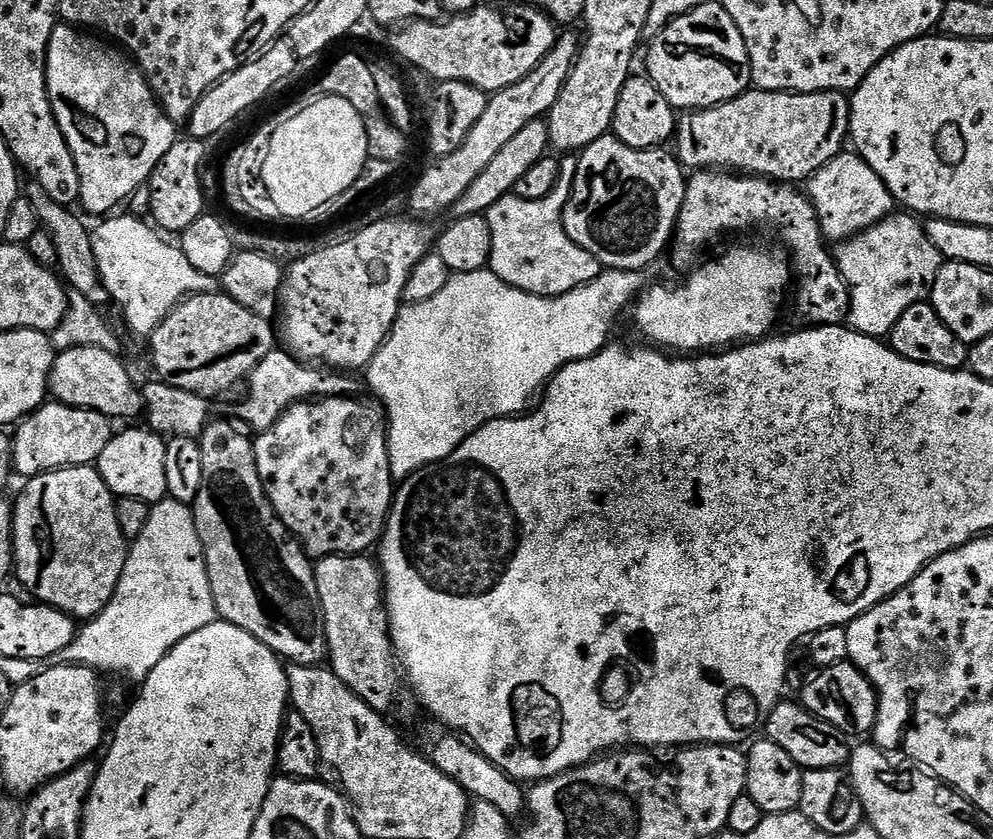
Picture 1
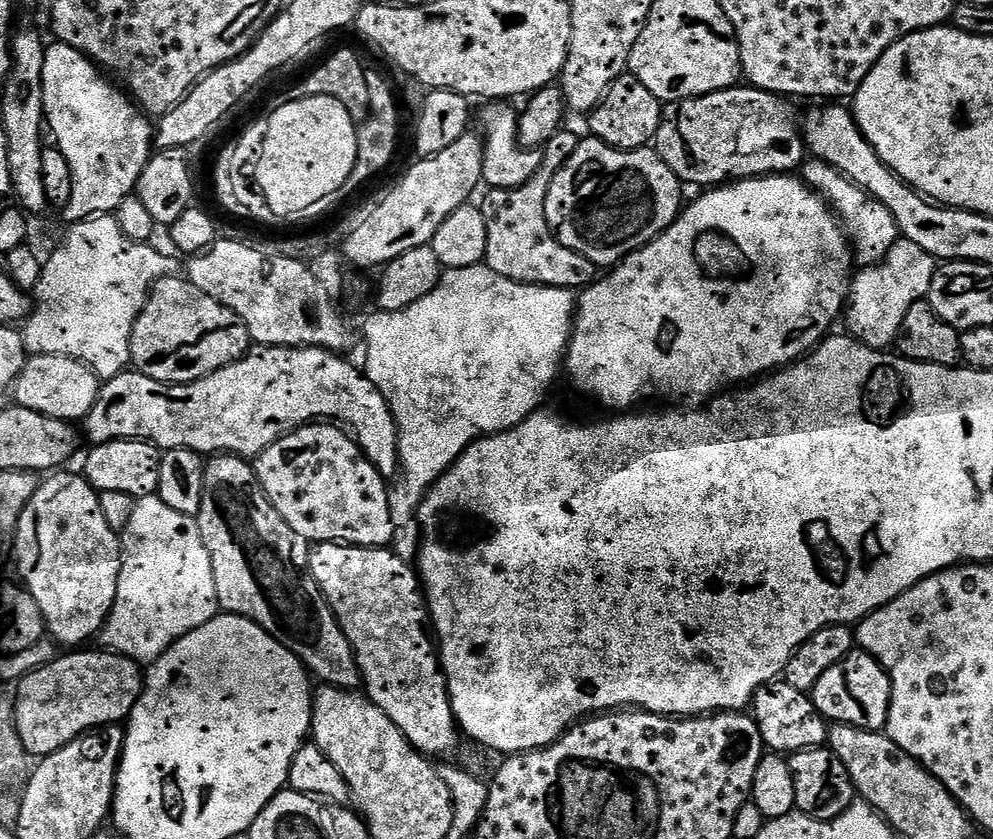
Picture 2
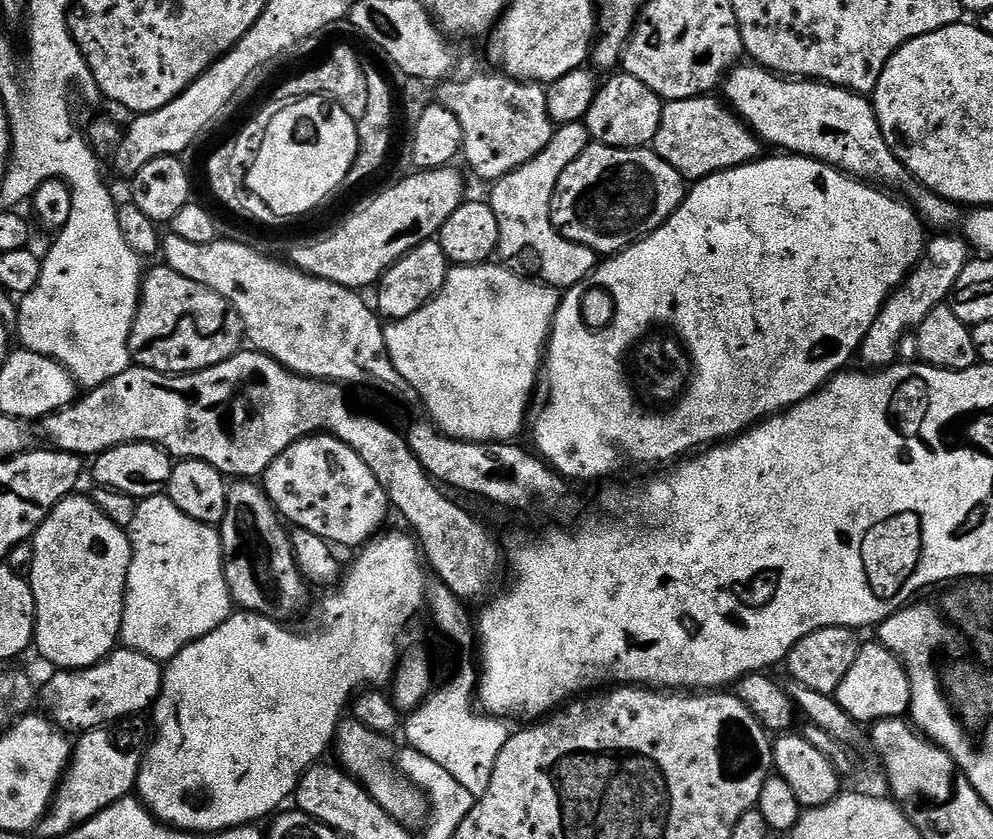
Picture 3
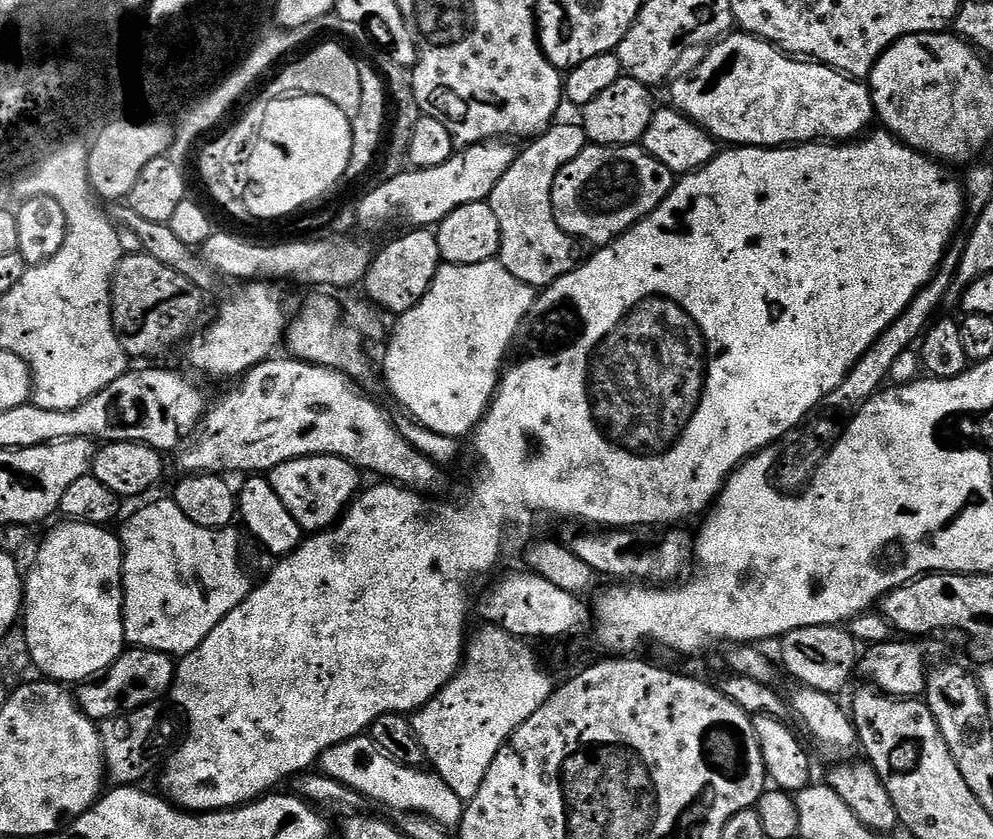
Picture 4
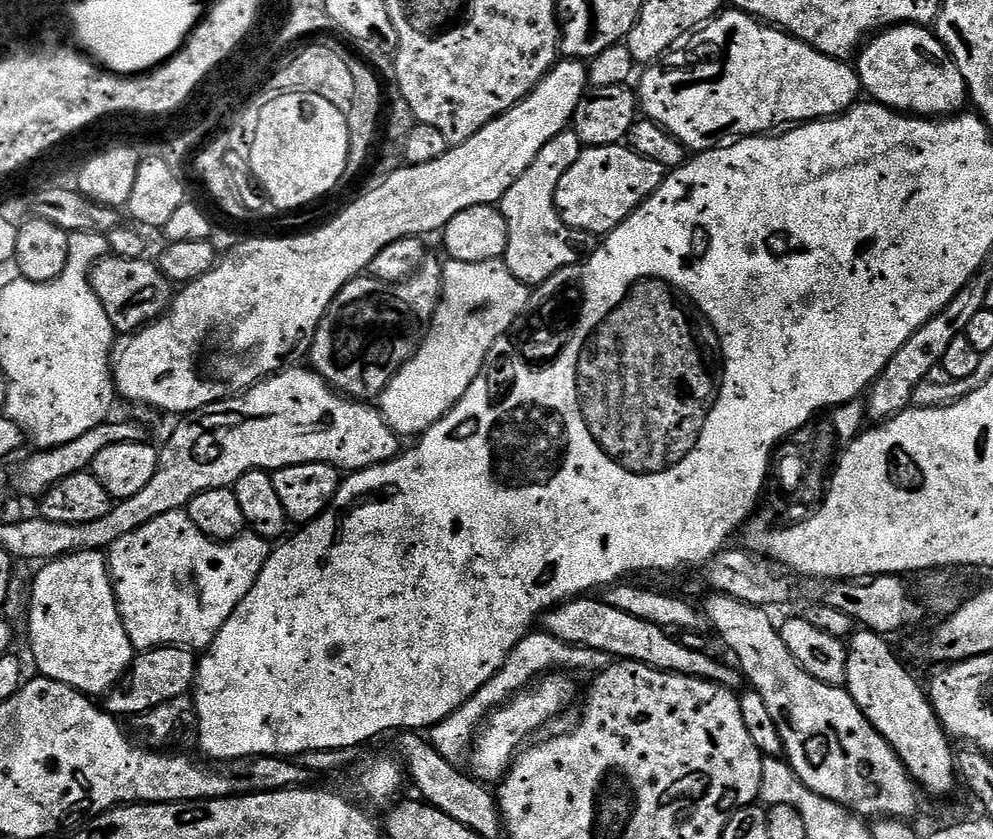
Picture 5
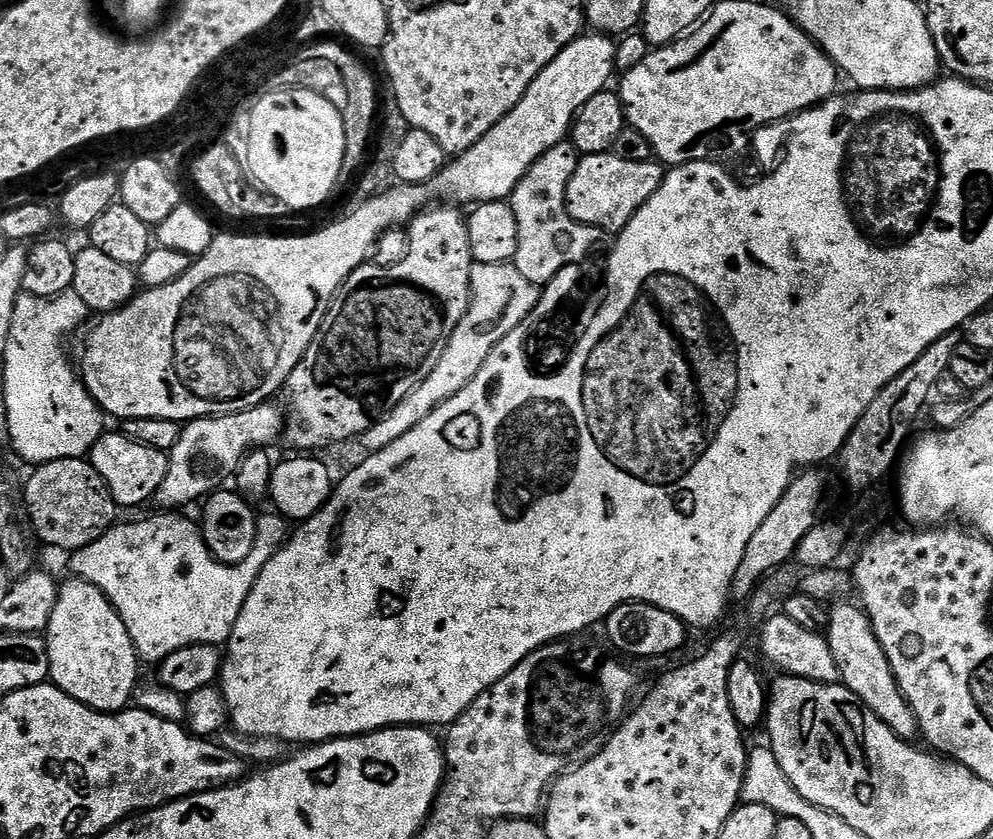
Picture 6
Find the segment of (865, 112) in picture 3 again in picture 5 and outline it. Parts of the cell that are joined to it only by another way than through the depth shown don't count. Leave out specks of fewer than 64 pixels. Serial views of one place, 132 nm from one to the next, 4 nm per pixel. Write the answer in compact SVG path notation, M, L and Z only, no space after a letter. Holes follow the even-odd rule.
M721 11L719 15L709 20L703 28L695 33L694 39L696 39L696 49L693 52L680 53L680 50L672 50L659 62L647 65L643 69L644 77L640 80L640 88L638 87L638 104L643 115L647 119L653 120L655 124L662 125L674 138L678 138L678 142L682 142L689 153L709 152L712 148L719 148L729 143L733 138L772 134L785 126L799 126L807 124L810 120L826 120L833 116L841 116L861 99L860 74L851 63L822 54L817 48L811 48L809 44L802 42L796 36L789 36L788 33L781 32L780 29L771 27L742 11Z

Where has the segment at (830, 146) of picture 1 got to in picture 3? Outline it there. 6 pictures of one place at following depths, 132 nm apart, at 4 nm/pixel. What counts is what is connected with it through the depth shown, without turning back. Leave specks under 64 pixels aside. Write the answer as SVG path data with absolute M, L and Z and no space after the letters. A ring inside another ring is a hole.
M705 94L689 100L669 100L662 110L654 151L674 166L674 170L681 172L688 182L705 180L710 174L749 164L762 156L760 137L725 103L714 97Z

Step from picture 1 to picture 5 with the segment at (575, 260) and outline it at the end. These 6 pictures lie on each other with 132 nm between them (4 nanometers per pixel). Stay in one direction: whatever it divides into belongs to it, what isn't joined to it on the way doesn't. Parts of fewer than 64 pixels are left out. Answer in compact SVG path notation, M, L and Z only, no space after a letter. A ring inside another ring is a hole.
M574 130L558 133L542 150L538 150L538 158L524 173L506 190L499 202L500 213L506 218L508 227L508 245L502 257L504 264L523 284L543 286L550 277L559 272L571 269L576 260L576 248L572 245L573 229L566 226L560 217L556 205L558 182L562 182L562 174L578 162L582 145Z

